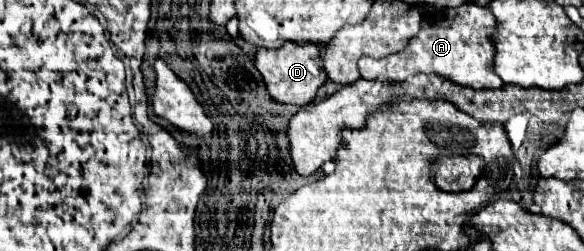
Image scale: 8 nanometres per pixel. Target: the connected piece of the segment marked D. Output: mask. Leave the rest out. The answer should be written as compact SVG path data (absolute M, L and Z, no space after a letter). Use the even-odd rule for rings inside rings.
M284 45L280 49L256 49L254 65L262 75L268 95L284 105L308 105L314 101L316 91L324 85L324 69L320 69L322 45Z

